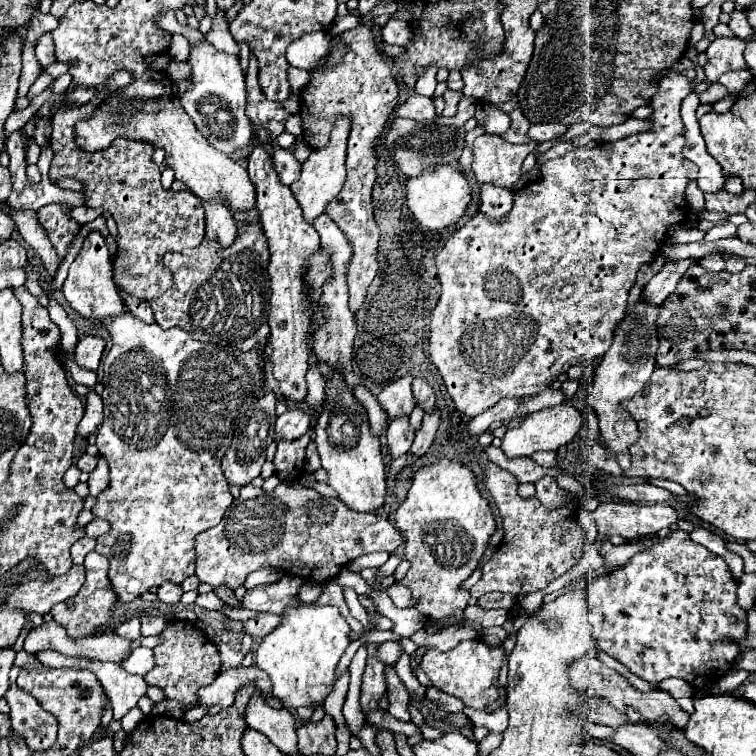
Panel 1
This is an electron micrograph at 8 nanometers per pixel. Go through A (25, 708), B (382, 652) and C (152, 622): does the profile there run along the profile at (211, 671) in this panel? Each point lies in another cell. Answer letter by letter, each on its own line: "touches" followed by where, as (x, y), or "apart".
A: apart
B: apart
C: touches (166, 625)

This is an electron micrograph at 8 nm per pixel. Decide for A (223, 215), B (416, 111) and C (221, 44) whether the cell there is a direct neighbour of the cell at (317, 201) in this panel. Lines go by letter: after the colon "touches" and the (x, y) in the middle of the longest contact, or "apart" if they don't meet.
A: apart
B: apart
C: apart

